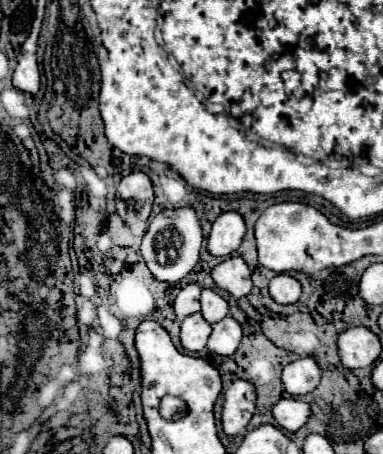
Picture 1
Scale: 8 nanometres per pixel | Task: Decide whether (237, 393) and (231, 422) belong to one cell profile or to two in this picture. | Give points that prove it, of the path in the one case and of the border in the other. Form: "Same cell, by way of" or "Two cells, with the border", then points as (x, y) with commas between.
Same cell, by way of (234, 409)

